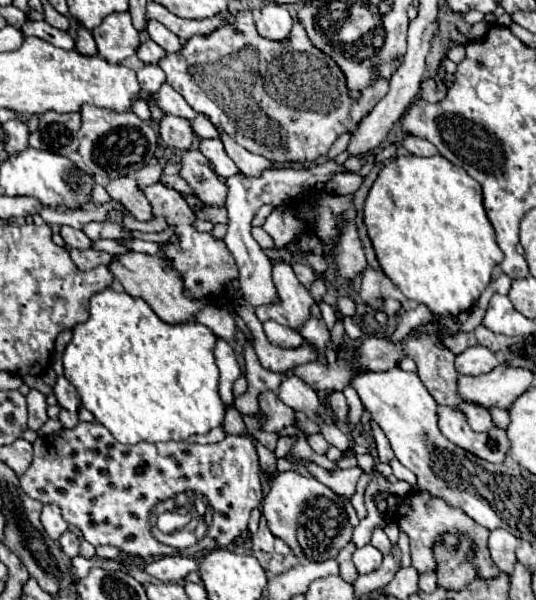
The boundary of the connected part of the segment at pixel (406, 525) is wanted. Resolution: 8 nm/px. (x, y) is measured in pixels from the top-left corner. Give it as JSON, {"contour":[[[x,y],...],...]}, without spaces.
{"contour":[[[410,490],[402,502],[396,506],[394,514],[390,516],[400,532],[404,532],[410,540],[410,554],[412,554],[412,566],[424,574],[424,572],[434,572],[436,570],[436,558],[434,558],[434,546],[440,542],[440,538],[444,534],[466,534],[470,540],[472,540],[472,546],[474,546],[474,556],[472,556],[472,566],[476,570],[476,576],[478,578],[496,578],[500,576],[500,570],[496,568],[496,564],[492,562],[490,558],[490,552],[488,552],[488,530],[482,528],[480,524],[476,524],[470,516],[466,516],[462,510],[458,508],[452,508],[448,506],[446,502],[442,502],[440,498],[436,496],[430,496],[426,492],[420,492],[420,490]]]}

